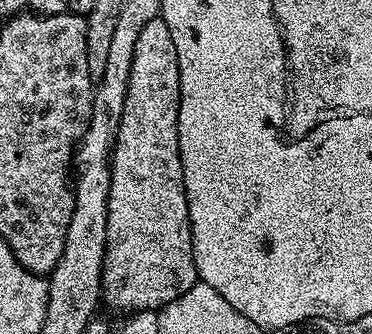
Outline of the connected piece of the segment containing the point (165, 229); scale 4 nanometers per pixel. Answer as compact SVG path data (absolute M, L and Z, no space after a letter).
M159 17L150 20L150 24L146 24L146 28L142 28L142 32L138 35L138 44L134 47L134 64L130 64L130 84L126 88L126 104L122 104L122 120L118 128L118 136L116 142L112 146L112 171L110 172L110 196L108 197L108 215L106 216L106 248L104 249L104 267L100 273L100 292L102 295L103 305L109 306L112 310L125 310L125 315L131 316L138 310L155 310L157 312L164 309L166 304L178 300L178 296L182 296L182 292L190 292L190 288L196 285L198 275L196 273L196 265L194 264L194 256L192 255L192 225L190 224L190 216L188 215L188 201L186 200L186 192L184 191L184 173L182 172L182 160L180 159L180 149L178 148L178 108L180 107L180 73L178 72L178 52L174 49L174 39L170 37L170 28L166 28L164 19Z

